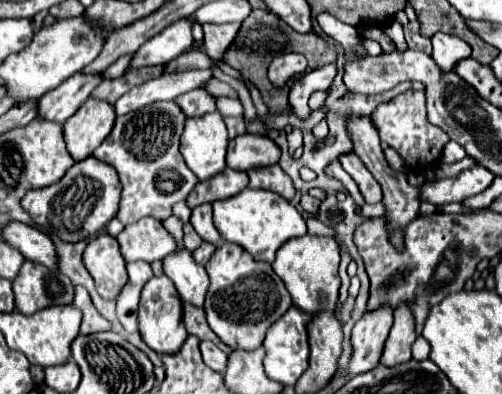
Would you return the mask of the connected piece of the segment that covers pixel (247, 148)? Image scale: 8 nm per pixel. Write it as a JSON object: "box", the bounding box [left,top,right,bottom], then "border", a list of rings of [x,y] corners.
{"box":[226,134,280,170],"border":[[[242,134],[230,140],[226,152],[226,164],[234,170],[250,170],[258,166],[270,166],[280,160],[280,148],[260,134]]]}

